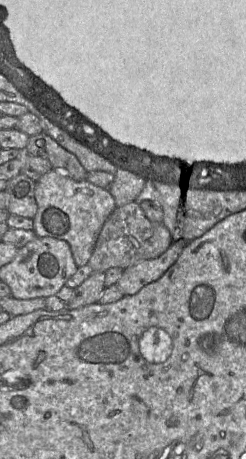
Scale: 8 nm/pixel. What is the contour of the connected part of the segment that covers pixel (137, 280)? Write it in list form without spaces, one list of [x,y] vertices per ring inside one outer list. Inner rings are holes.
[[[172,240],[156,258],[140,261],[126,269],[116,283],[123,295],[138,293],[144,286],[158,280],[189,247],[189,240]]]

